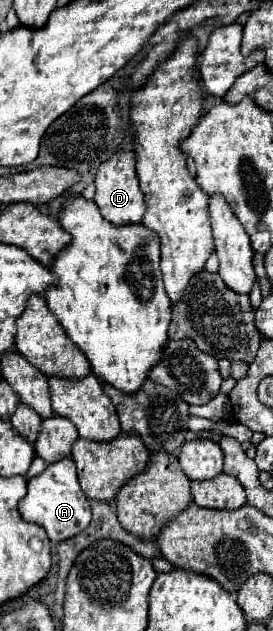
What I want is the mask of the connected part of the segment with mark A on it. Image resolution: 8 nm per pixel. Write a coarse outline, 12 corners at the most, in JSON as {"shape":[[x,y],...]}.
{"shape":[[70,457],[28,479],[18,509],[52,543],[92,521]]}

